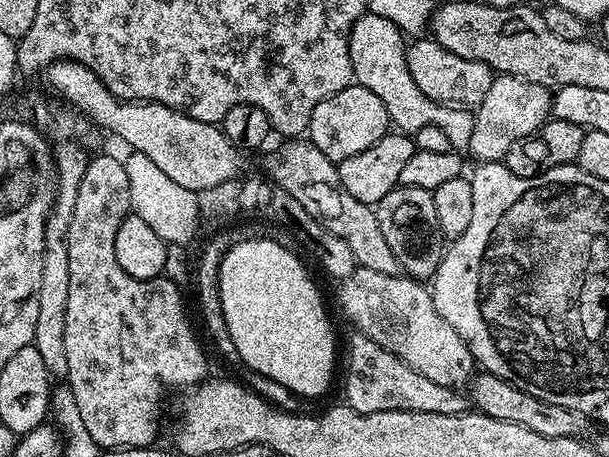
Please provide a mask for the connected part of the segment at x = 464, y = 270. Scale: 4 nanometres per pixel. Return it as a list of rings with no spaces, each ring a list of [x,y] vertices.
[[[469,228],[464,234],[455,238],[445,250],[445,255],[440,261],[439,270],[432,278],[432,301],[436,310],[446,323],[458,331],[460,338],[467,344],[467,349],[475,364],[486,373],[496,373],[498,359],[495,355],[496,348],[493,343],[493,335],[489,331],[489,325],[480,316],[476,308],[476,272],[480,270],[480,258],[483,256],[483,248],[478,243],[478,235],[475,228]]]

